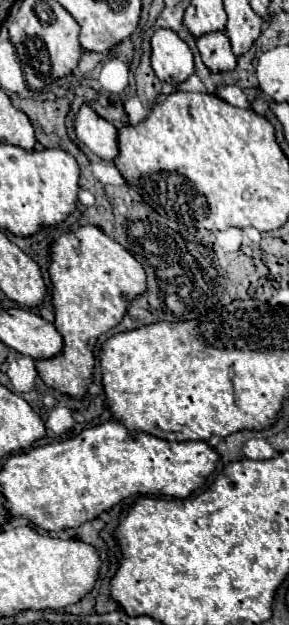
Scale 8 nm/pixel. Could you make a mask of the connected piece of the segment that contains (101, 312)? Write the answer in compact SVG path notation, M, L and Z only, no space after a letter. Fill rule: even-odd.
M91 224L55 238L49 258L51 304L55 308L55 328L63 336L63 350L53 358L35 360L35 366L47 386L67 396L83 396L91 384L97 338L115 328L133 298L145 292L145 270L121 244Z

